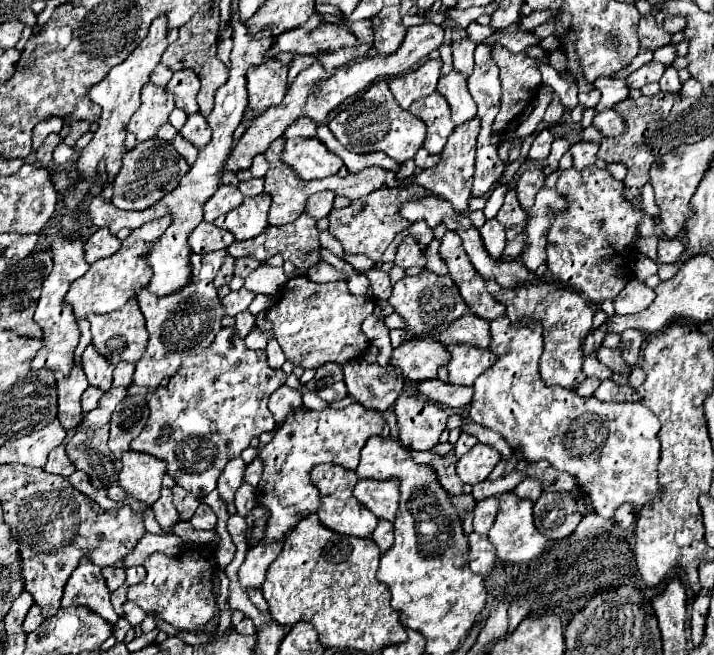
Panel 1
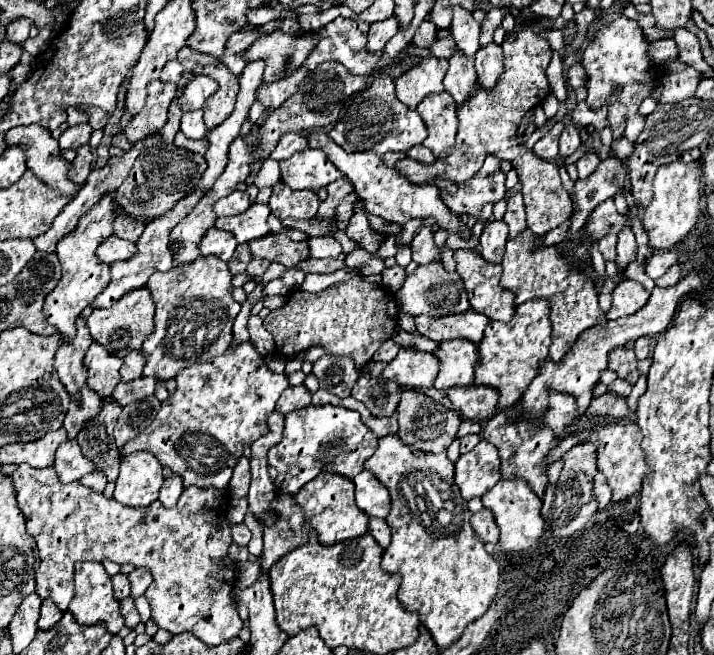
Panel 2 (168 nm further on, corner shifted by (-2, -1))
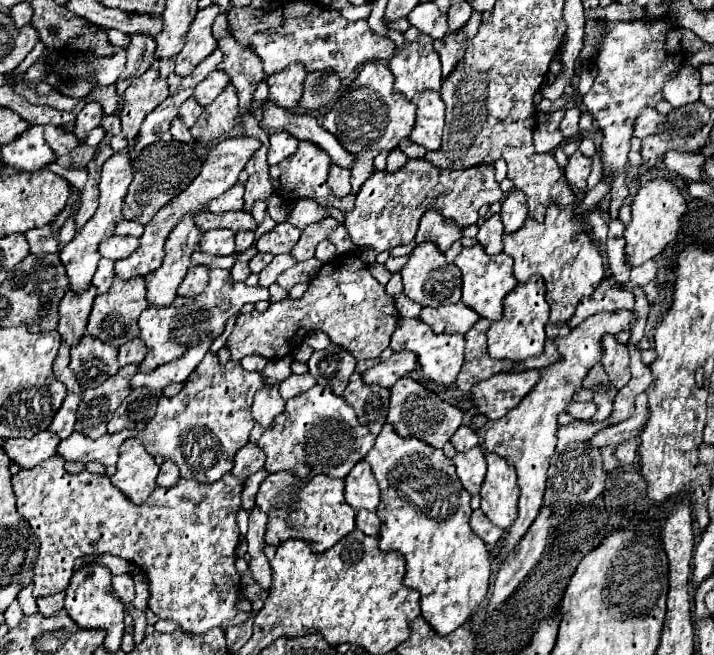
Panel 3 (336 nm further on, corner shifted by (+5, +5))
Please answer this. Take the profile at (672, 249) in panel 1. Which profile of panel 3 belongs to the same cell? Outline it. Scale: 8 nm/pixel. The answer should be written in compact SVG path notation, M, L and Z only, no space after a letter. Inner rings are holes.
M647 260L645 264L641 266L635 266L631 268L631 274L629 274L629 286L639 286L639 288L645 288L657 274L657 264L653 260Z

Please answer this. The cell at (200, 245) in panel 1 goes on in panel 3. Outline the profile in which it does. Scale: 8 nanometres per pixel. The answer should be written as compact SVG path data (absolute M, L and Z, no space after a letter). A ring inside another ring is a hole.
M209 230L203 234L199 248L211 256L235 254L235 234L231 230Z

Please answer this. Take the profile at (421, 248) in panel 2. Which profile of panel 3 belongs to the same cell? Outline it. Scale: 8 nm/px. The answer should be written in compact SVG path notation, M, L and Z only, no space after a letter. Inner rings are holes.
M433 208L427 210L421 218L415 242L427 242L427 240L435 240L441 252L447 252L451 248L453 242L457 242L461 238L461 228L455 224L447 224L445 216L441 212L435 212Z

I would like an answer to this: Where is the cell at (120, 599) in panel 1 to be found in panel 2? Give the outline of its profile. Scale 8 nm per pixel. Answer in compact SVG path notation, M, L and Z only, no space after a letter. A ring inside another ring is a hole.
M124 598L120 602L120 612L124 616L124 622L128 628L136 628L136 624L140 622L140 616L138 616L138 610L134 606L134 600L132 598Z

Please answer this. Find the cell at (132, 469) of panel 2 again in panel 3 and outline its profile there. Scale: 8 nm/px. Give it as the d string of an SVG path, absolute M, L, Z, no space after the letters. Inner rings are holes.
M129 438L119 450L117 472L111 476L113 486L117 486L131 502L143 504L155 490L159 466L153 456L143 448L141 440Z

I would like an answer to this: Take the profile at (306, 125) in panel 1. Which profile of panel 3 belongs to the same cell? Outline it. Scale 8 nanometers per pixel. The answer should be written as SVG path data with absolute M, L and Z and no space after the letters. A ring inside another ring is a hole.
M277 132L269 136L271 148L269 148L269 164L279 164L281 160L285 160L287 156L295 154L299 140L295 136L291 136L289 132Z

